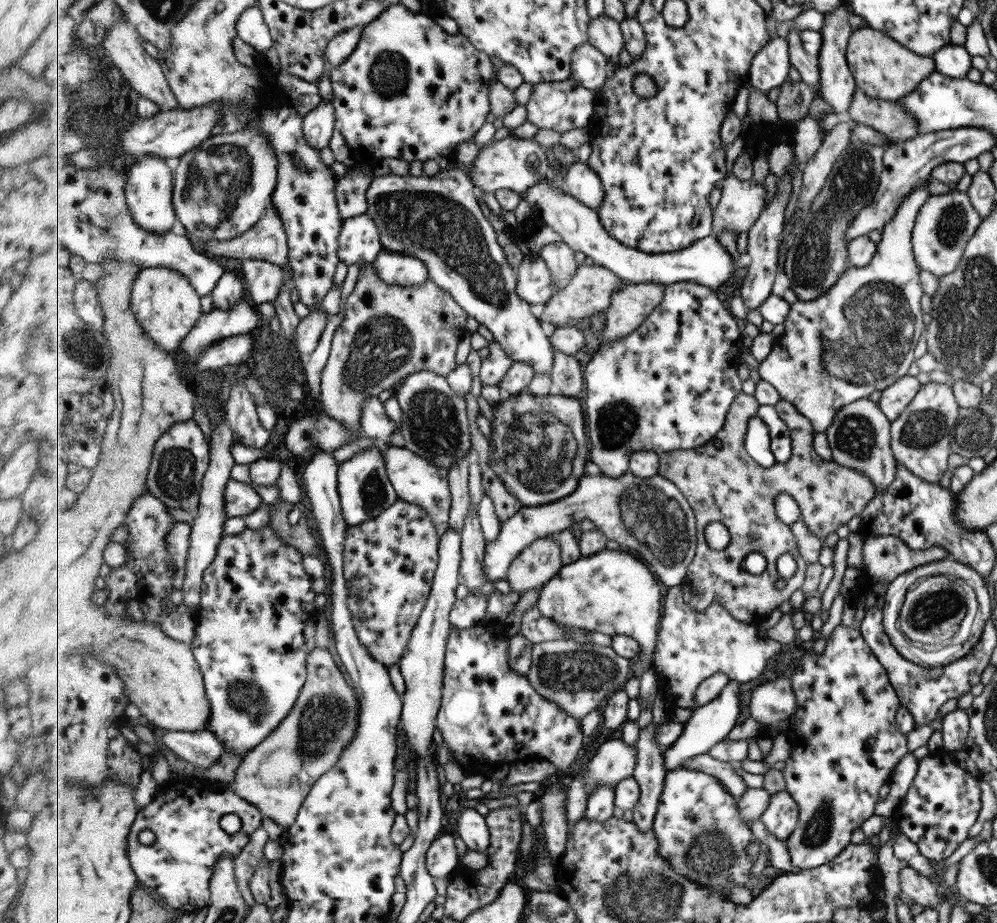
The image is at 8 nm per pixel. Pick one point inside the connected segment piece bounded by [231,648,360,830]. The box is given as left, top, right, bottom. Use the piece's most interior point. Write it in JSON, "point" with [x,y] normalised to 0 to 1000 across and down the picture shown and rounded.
{"point":[278,841]}

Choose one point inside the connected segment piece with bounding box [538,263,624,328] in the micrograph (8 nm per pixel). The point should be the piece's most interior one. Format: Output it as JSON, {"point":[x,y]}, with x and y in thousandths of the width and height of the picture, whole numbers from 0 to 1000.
{"point":[592,315]}

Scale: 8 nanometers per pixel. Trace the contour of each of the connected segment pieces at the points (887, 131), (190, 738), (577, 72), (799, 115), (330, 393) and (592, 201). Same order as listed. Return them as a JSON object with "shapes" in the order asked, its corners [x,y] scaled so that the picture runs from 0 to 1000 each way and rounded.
{"shapes":[[[[860,95],[848,127],[884,143],[890,152],[903,150],[909,153],[921,145],[917,126],[912,125],[904,114],[873,106]]],[[[153,789],[158,806],[172,810],[181,821],[193,824],[198,832],[210,832],[226,815],[225,806],[214,792],[201,791],[190,793],[184,791],[158,794]]],[[[587,47],[577,54],[574,74],[573,85],[595,100],[603,96],[613,80],[613,68],[592,47]]],[[[793,83],[782,93],[778,113],[783,129],[801,131],[811,125],[811,115],[817,107],[817,96],[805,88],[795,88]]],[[[373,284],[364,286],[360,290],[358,307],[346,327],[346,340],[343,345],[343,349],[334,362],[329,391],[322,404],[322,424],[320,428],[322,442],[325,443],[325,446],[327,446],[330,452],[343,457],[351,468],[355,468],[357,472],[361,472],[361,466],[363,466],[364,441],[368,433],[373,429],[380,429],[384,423],[395,424],[406,410],[410,406],[415,406],[417,403],[429,401],[448,408],[452,402],[458,399],[456,398],[456,392],[458,392],[458,375],[460,375],[460,371],[464,368],[466,362],[471,362],[470,358],[467,358],[470,342],[471,340],[467,338],[467,335],[464,334],[463,330],[461,330],[454,321],[450,319],[450,316],[438,310],[432,302],[427,303],[424,310],[394,310],[384,306],[379,300],[377,293],[374,290]]],[[[577,176],[575,177],[569,185],[569,209],[573,212],[582,217],[585,221],[591,223],[591,225],[597,226],[600,230],[600,225],[604,224],[606,215],[607,215],[607,207],[605,202],[605,196],[603,196],[603,192],[591,181],[591,176]]]]}

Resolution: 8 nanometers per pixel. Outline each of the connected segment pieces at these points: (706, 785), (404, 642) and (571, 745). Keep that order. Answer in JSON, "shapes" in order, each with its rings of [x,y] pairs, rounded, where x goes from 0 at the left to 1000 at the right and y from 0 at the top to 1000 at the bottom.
{"shapes":[[[[686,830],[669,837],[664,867],[657,888],[656,900],[661,909],[661,921],[674,939],[694,954],[699,954],[708,961],[721,963],[726,972],[734,970],[732,964],[737,960],[746,960],[755,964],[759,960],[759,952],[753,952],[755,931],[747,924],[753,912],[758,912],[753,894],[742,885],[740,868],[729,858],[728,852],[712,837],[690,833]]],[[[402,542],[381,559],[348,574],[346,625],[359,690],[386,722],[401,718],[427,658],[441,607],[440,577],[424,548]]],[[[507,673],[481,675],[462,683],[454,680],[450,688],[445,728],[443,766],[438,787],[450,810],[451,820],[462,828],[498,829],[514,820],[545,820],[558,828],[561,834],[569,834],[582,819],[589,797],[583,780],[567,771],[560,763],[543,754],[527,731],[511,724],[511,692]]]]}

